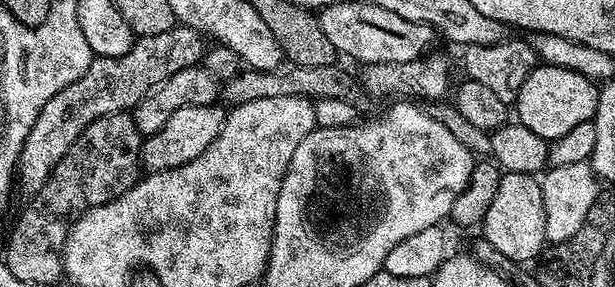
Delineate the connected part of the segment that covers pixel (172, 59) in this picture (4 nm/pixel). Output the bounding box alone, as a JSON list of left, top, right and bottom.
[16,24,204,192]

